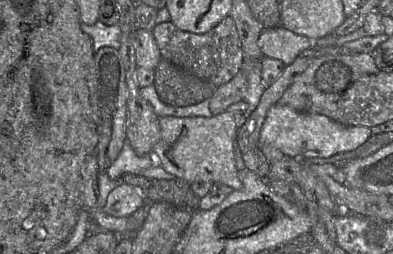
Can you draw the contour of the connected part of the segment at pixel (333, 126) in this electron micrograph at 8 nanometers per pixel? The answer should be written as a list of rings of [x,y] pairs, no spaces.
[[[277,103],[267,112],[260,131],[259,147],[264,144],[280,150],[285,156],[295,159],[329,158],[333,155],[353,151],[371,137],[371,129],[365,126],[348,126],[331,118],[308,112],[298,112]]]

